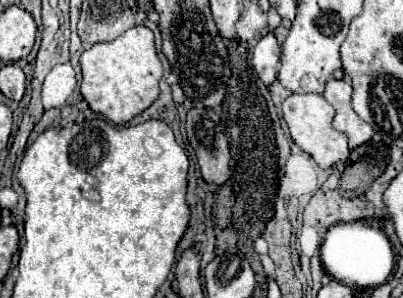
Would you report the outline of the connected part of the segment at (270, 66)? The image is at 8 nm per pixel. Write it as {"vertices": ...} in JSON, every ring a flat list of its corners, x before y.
{"vertices":[[268,34,256,44,252,54,252,66,266,86,272,86,276,82,278,60,280,60,280,44,276,42,274,34]]}

